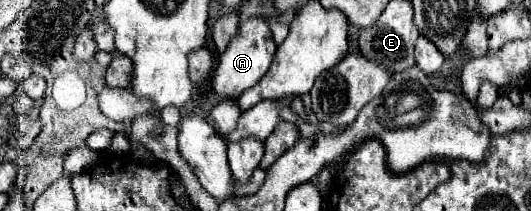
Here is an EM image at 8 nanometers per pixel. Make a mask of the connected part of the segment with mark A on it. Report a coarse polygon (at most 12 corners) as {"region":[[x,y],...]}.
{"region":[[260,16],[240,24],[212,78],[236,100],[272,64],[276,44]]}

